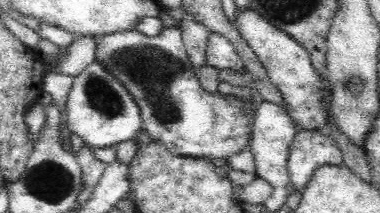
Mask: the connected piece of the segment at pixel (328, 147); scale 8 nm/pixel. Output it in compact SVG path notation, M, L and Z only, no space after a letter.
M298 131L289 149L287 162L289 182L295 187L296 191L302 192L305 189L305 185L311 180L316 169L323 167L323 165L341 165L342 161L343 154L341 150L333 141L325 137L322 132Z

